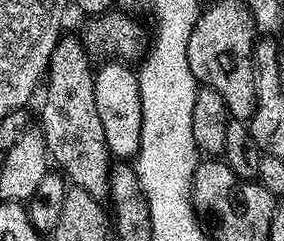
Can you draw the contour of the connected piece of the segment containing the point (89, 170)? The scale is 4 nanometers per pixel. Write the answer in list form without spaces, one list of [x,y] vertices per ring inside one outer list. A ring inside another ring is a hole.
[[[61,36],[48,60],[46,84],[43,86],[44,106],[40,109],[40,117],[38,113],[38,128],[46,139],[49,158],[60,164],[59,172],[74,183],[75,188],[94,195],[96,201],[104,203],[109,200],[112,191],[108,176],[112,174],[114,158],[108,151],[102,122],[98,120],[92,82],[94,65],[91,63],[90,54],[79,36]]]

